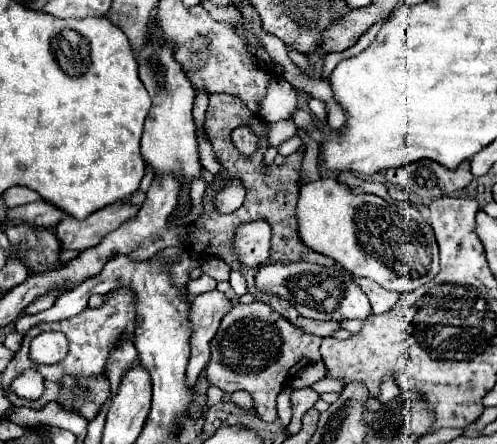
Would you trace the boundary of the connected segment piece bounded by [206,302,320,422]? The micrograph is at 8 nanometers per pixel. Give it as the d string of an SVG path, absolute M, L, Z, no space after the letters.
M236 304L222 318L218 334L212 340L212 358L206 366L210 384L224 392L246 390L250 392L256 412L262 420L276 420L276 396L286 380L308 364L320 360L320 338L300 332L284 316L274 312L268 304Z

